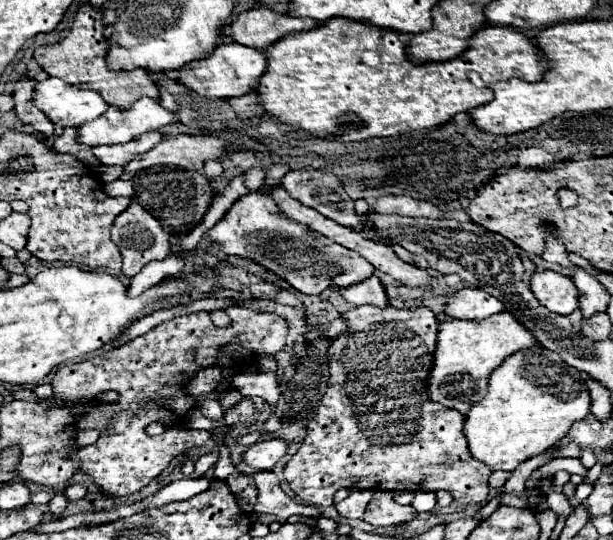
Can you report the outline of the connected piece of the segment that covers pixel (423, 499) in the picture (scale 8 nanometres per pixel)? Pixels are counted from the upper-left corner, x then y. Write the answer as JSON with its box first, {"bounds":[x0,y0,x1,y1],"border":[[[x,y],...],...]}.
{"bounds":[411,491,437,513],"border":[[[417,491],[411,505],[418,513],[431,511],[437,505],[436,494],[435,492]]]}

